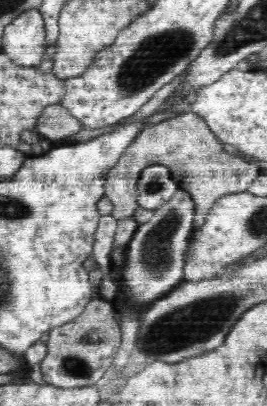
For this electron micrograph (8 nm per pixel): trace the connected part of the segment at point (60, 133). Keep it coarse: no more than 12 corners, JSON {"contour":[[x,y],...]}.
{"contour":[[62,104],[47,105],[36,131],[48,140],[67,140],[84,131]]}

